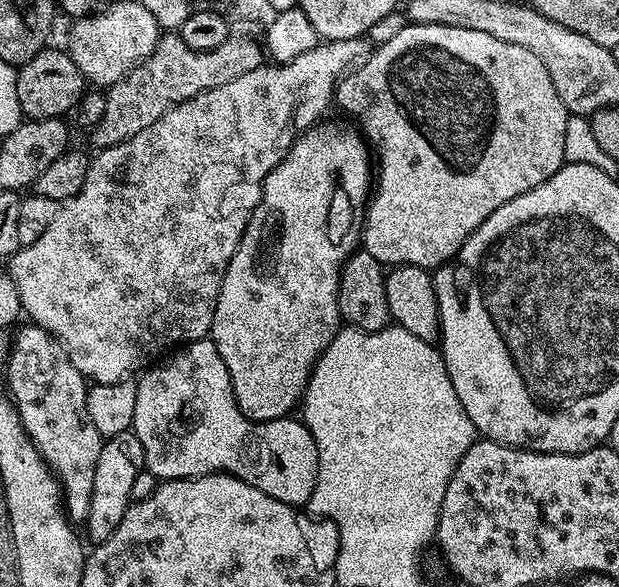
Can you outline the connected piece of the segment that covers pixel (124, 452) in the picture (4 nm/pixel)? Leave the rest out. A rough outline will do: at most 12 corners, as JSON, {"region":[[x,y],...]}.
{"region":[[132,429],[102,441],[83,523],[105,542],[145,469]]}

